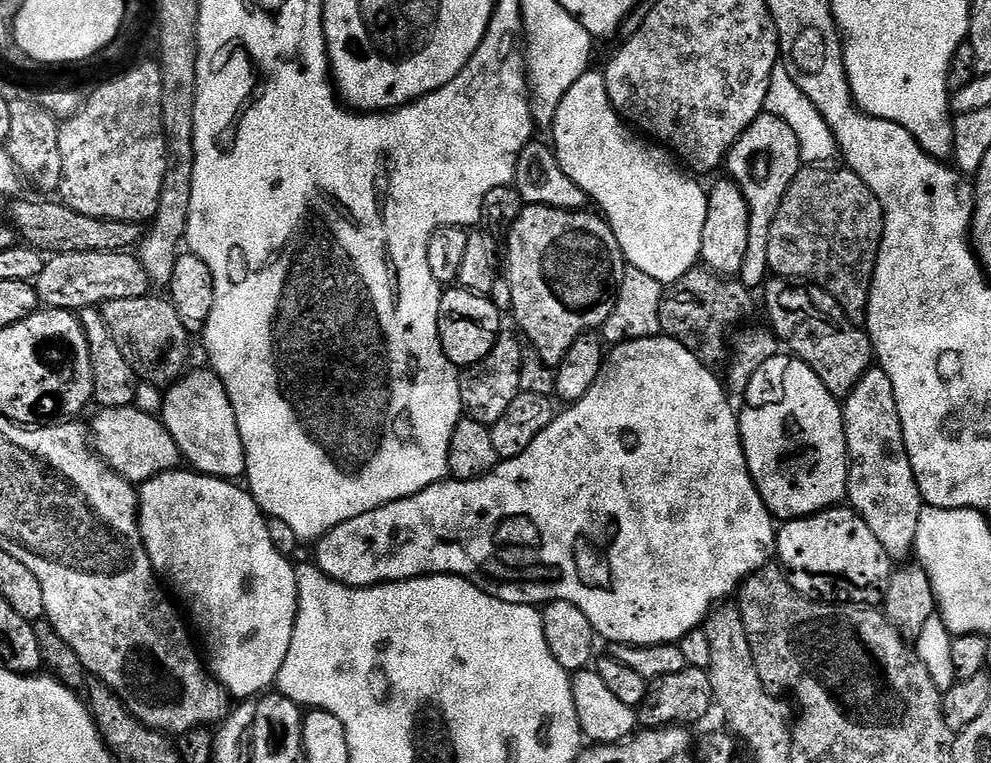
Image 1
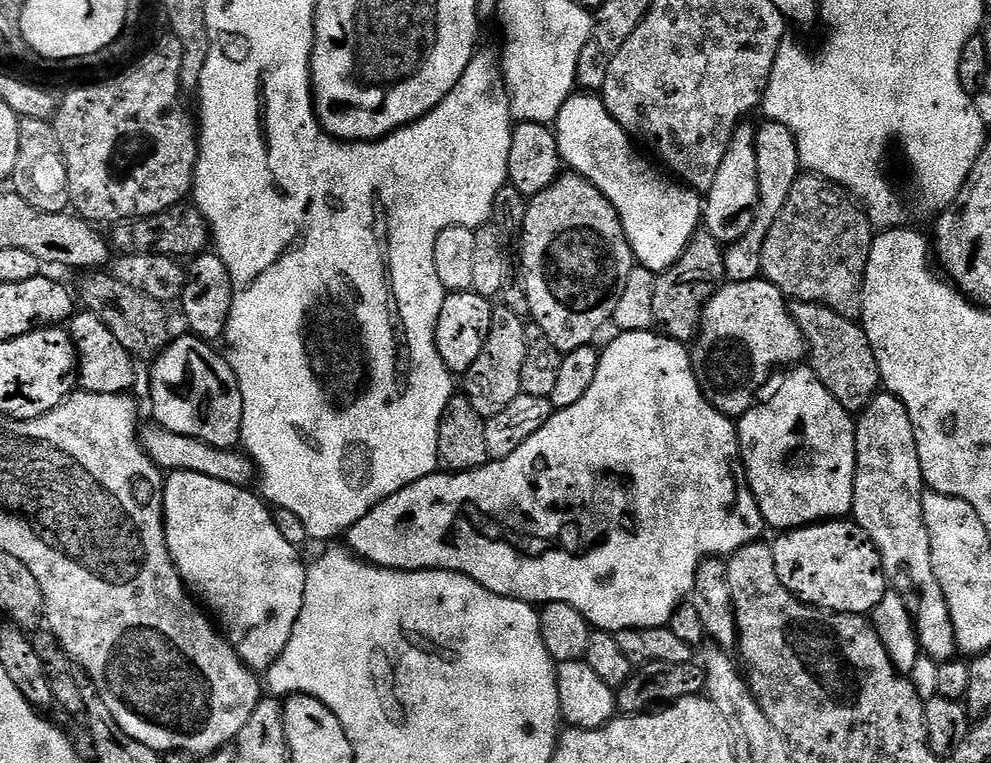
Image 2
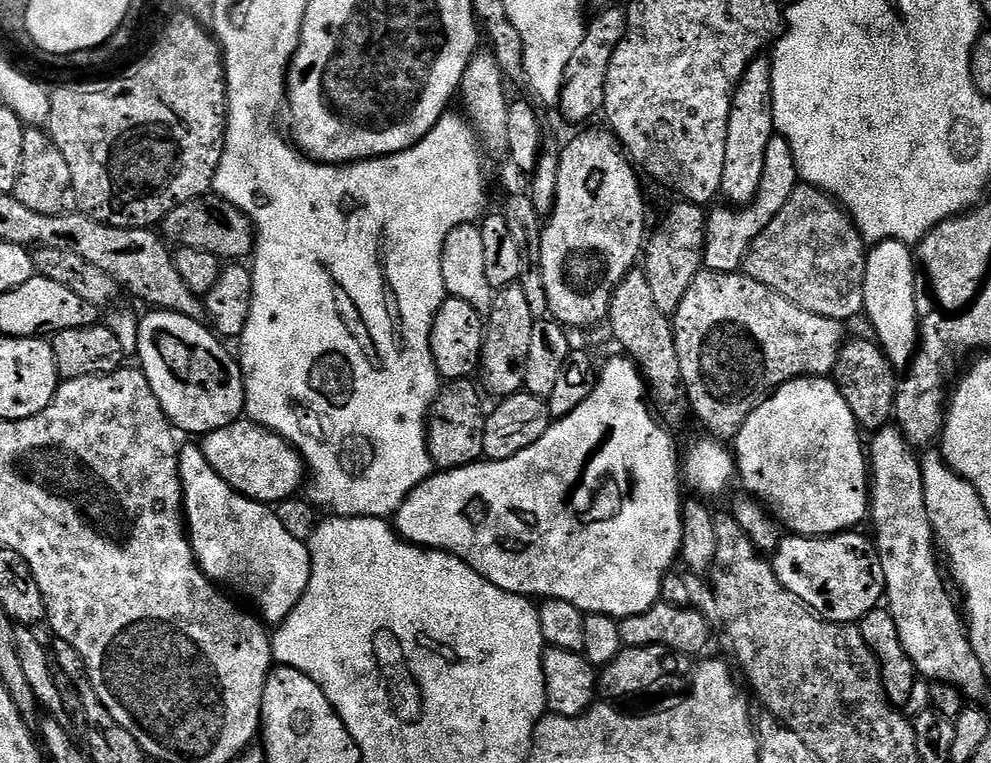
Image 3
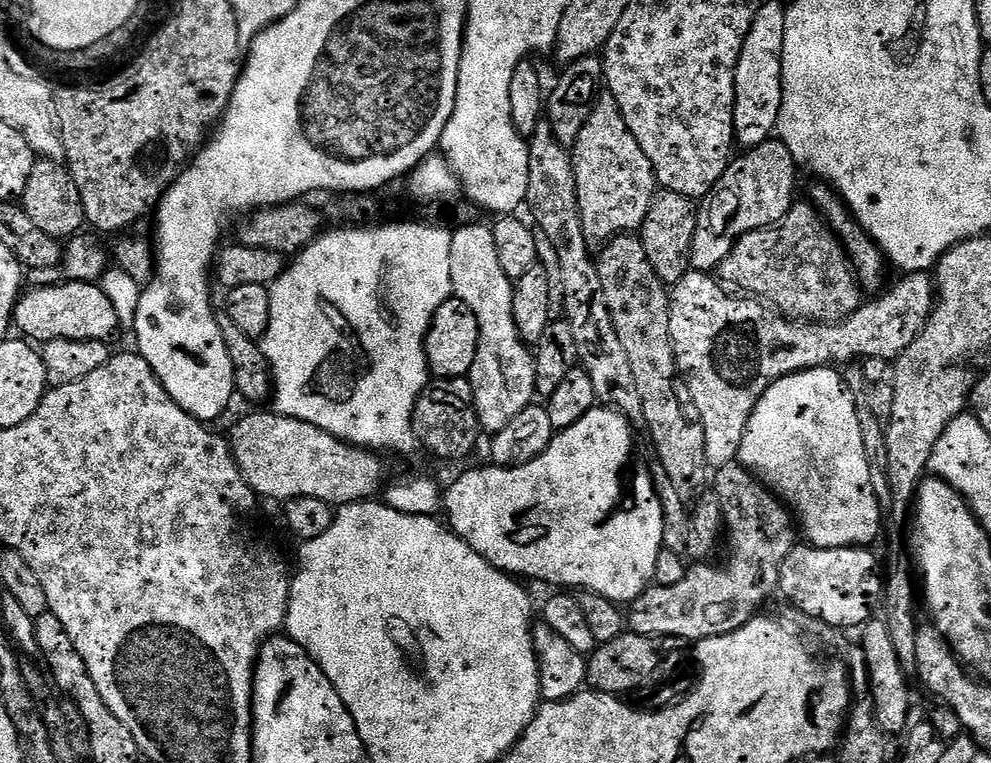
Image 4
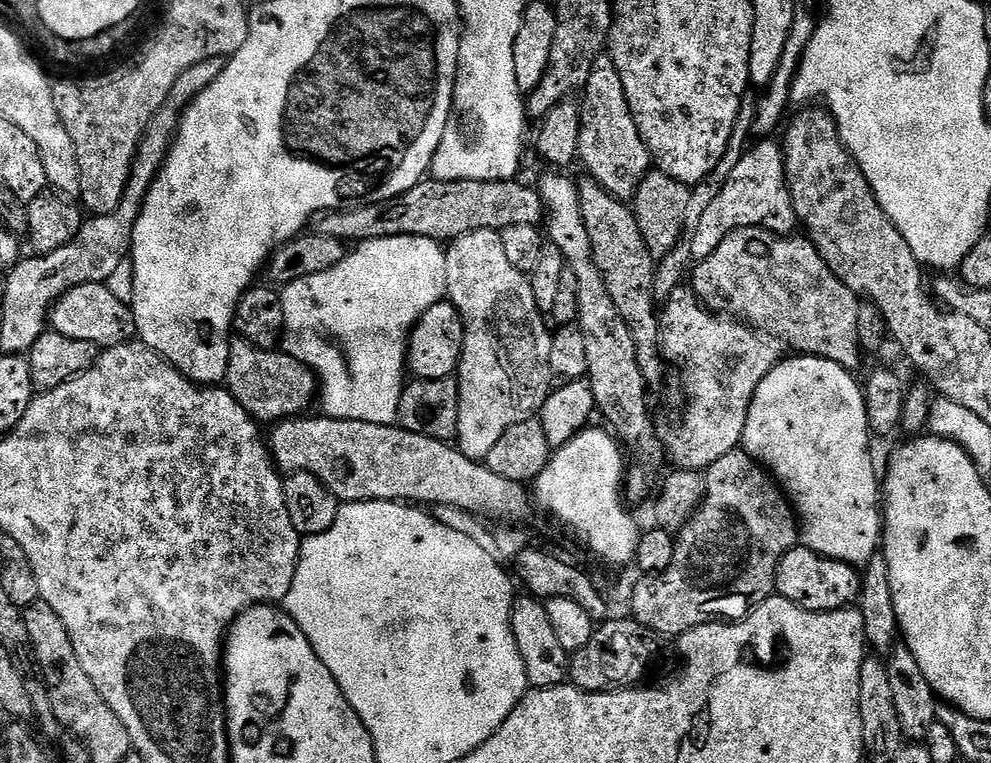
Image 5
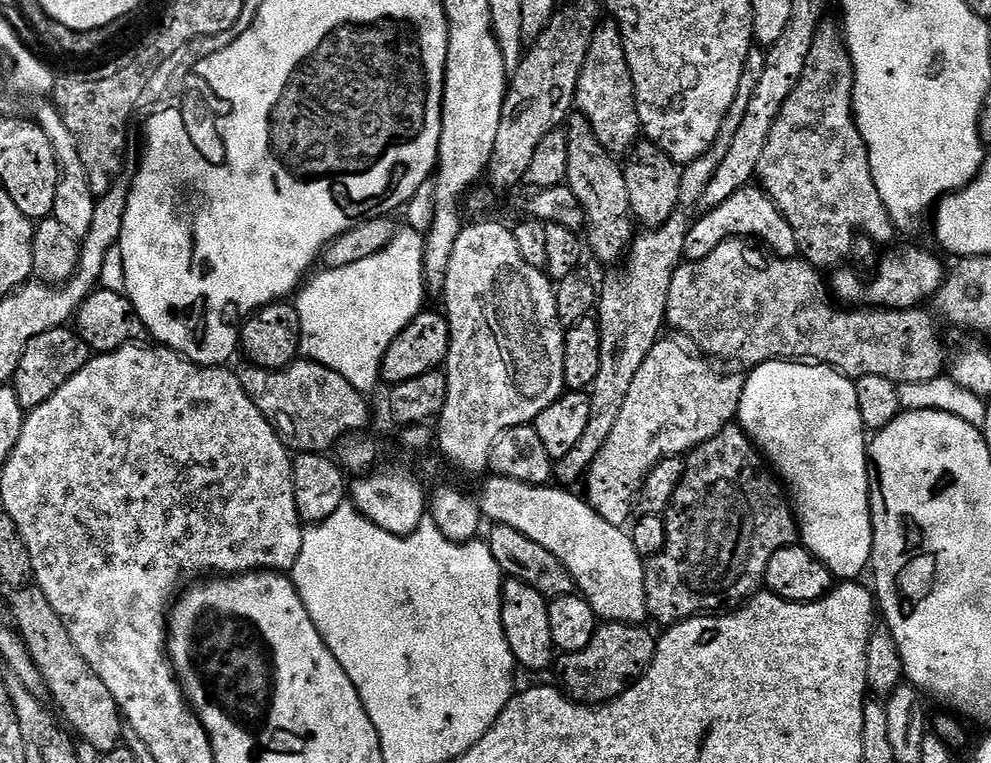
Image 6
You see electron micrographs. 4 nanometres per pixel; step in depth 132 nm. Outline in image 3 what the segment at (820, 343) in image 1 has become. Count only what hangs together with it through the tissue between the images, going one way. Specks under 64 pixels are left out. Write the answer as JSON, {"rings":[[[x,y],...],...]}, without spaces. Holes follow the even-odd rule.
{"rings":[[[849,339],[845,343],[836,354],[834,382],[842,398],[846,398],[846,406],[850,406],[850,414],[854,414],[857,425],[865,433],[875,434],[879,428],[889,427],[893,423],[898,372],[892,367],[892,363],[886,358],[886,354],[875,339]]]}

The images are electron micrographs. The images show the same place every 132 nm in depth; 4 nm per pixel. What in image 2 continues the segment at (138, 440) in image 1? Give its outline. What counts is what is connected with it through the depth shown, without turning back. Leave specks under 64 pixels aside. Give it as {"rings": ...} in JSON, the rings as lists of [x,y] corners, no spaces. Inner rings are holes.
{"rings":[[[155,422],[145,423],[140,430],[140,445],[146,454],[165,473],[193,472],[206,474],[206,478],[218,478],[218,482],[230,482],[239,488],[248,488],[257,479],[258,468],[251,456],[231,448],[215,448],[198,438],[186,438],[186,434],[174,434]]]}

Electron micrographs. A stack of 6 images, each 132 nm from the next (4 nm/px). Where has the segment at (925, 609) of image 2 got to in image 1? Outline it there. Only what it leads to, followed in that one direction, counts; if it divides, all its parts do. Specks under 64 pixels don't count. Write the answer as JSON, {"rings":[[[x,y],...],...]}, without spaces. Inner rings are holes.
{"rings":[[[879,366],[869,368],[843,401],[842,407],[848,447],[847,503],[863,518],[866,526],[874,530],[874,538],[882,542],[886,554],[893,561],[907,561],[914,552],[922,501],[906,454],[898,402],[890,378],[886,378]]]}

